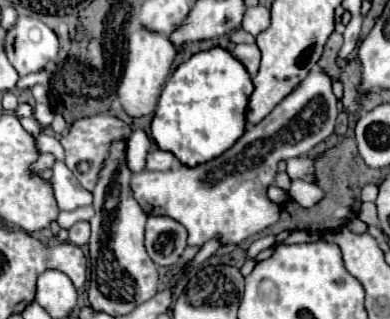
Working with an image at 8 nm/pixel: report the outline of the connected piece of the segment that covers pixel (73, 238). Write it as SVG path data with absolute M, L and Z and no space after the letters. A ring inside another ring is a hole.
M75 222L69 228L69 242L77 246L85 246L89 242L89 222Z

